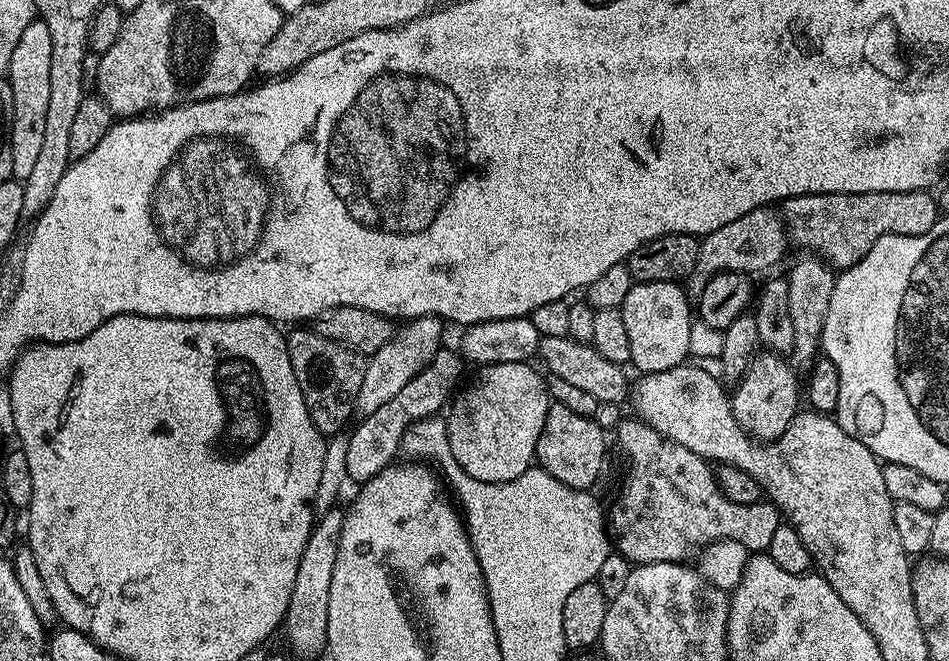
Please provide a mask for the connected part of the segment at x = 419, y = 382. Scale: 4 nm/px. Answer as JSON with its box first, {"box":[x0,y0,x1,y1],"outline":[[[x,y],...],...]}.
{"box":[346,346,466,486],"outline":[[[448,346],[441,347],[430,363],[421,372],[414,374],[414,378],[410,378],[406,386],[402,386],[400,393],[390,398],[390,402],[378,406],[374,414],[363,417],[359,421],[361,424],[353,431],[351,429],[349,435],[346,457],[348,480],[352,482],[357,480],[357,485],[362,486],[370,478],[386,470],[388,465],[401,455],[400,443],[408,427],[415,420],[437,415],[453,399],[457,391],[456,383],[459,382],[464,368],[466,369],[466,364],[459,351],[451,352]]]}

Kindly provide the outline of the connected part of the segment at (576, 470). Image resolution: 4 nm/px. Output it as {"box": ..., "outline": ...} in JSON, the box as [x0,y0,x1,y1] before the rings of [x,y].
{"box":[536,402,608,490],"outline":[[[555,402],[549,403],[542,434],[538,434],[536,460],[539,467],[545,468],[566,486],[581,490],[595,489],[596,479],[604,468],[604,455],[608,452],[604,436],[606,429],[595,418],[574,414],[574,410]]]}

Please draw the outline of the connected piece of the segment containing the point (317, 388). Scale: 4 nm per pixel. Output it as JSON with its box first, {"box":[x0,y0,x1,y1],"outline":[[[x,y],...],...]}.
{"box":[286,326,365,438],"outline":[[[308,326],[293,327],[286,339],[290,366],[294,366],[294,374],[298,378],[298,386],[302,386],[304,401],[314,426],[318,426],[318,430],[328,438],[343,433],[348,419],[354,416],[358,390],[362,390],[365,357],[354,348],[346,348],[330,338],[322,338],[322,334]]]}

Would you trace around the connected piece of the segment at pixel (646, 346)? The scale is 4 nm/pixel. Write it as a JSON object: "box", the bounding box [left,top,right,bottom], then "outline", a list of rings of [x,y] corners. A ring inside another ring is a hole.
{"box":[619,282,694,373],"outline":[[[677,282],[633,283],[619,309],[622,322],[626,322],[626,334],[630,337],[630,364],[637,368],[637,373],[670,370],[689,359],[694,304],[688,299],[689,293]]]}

